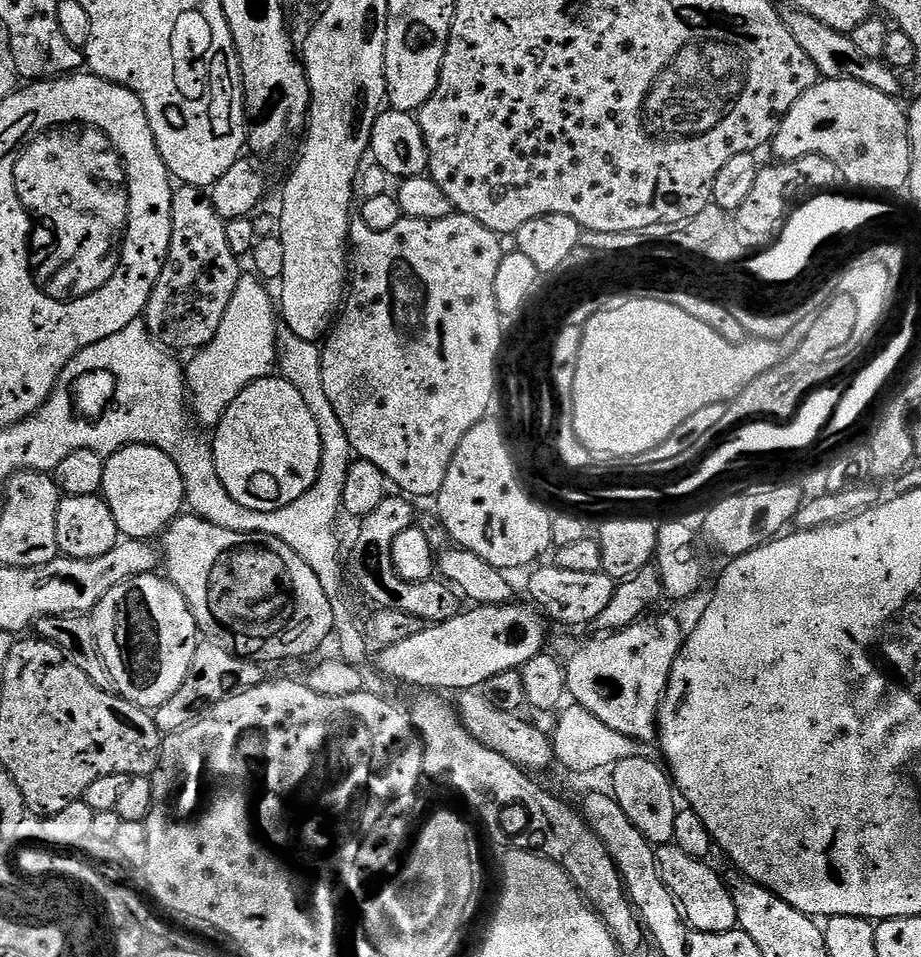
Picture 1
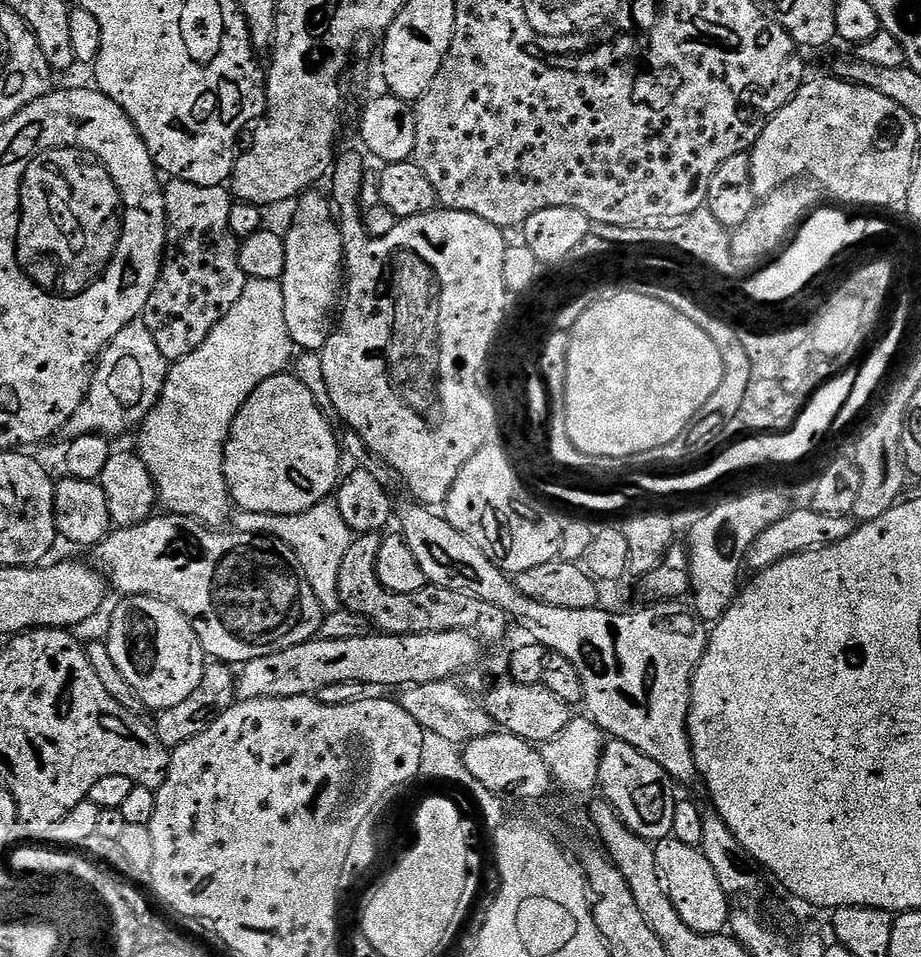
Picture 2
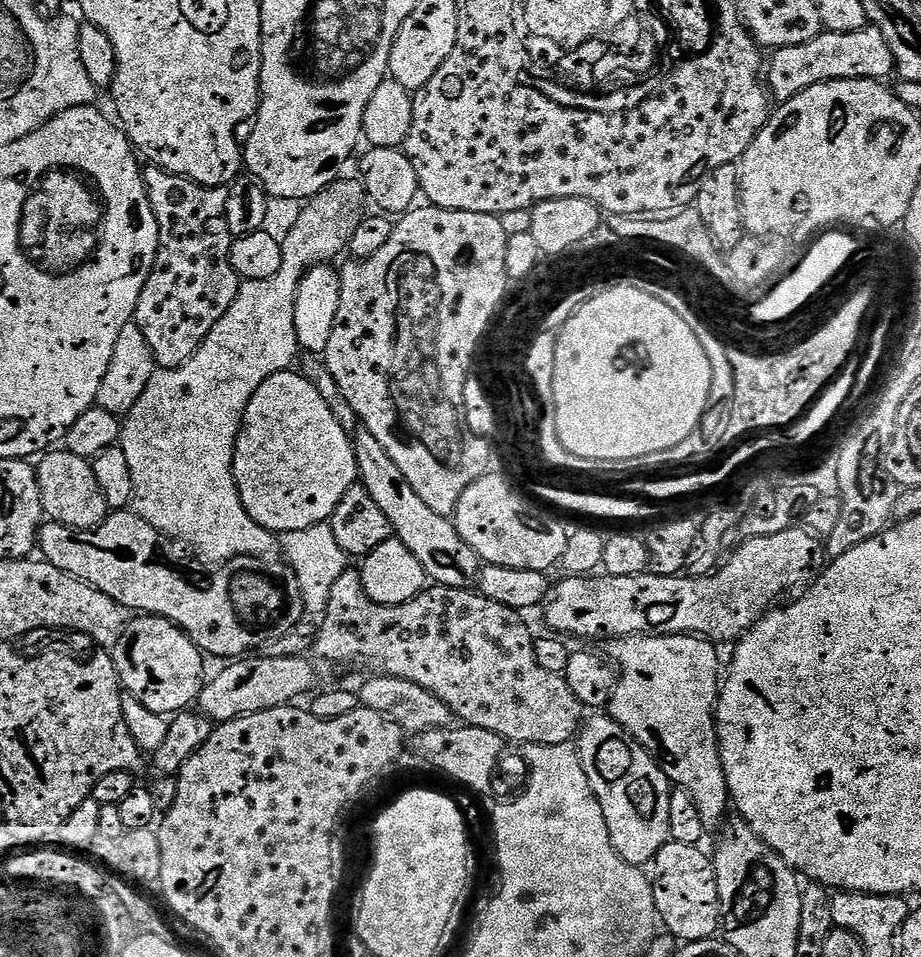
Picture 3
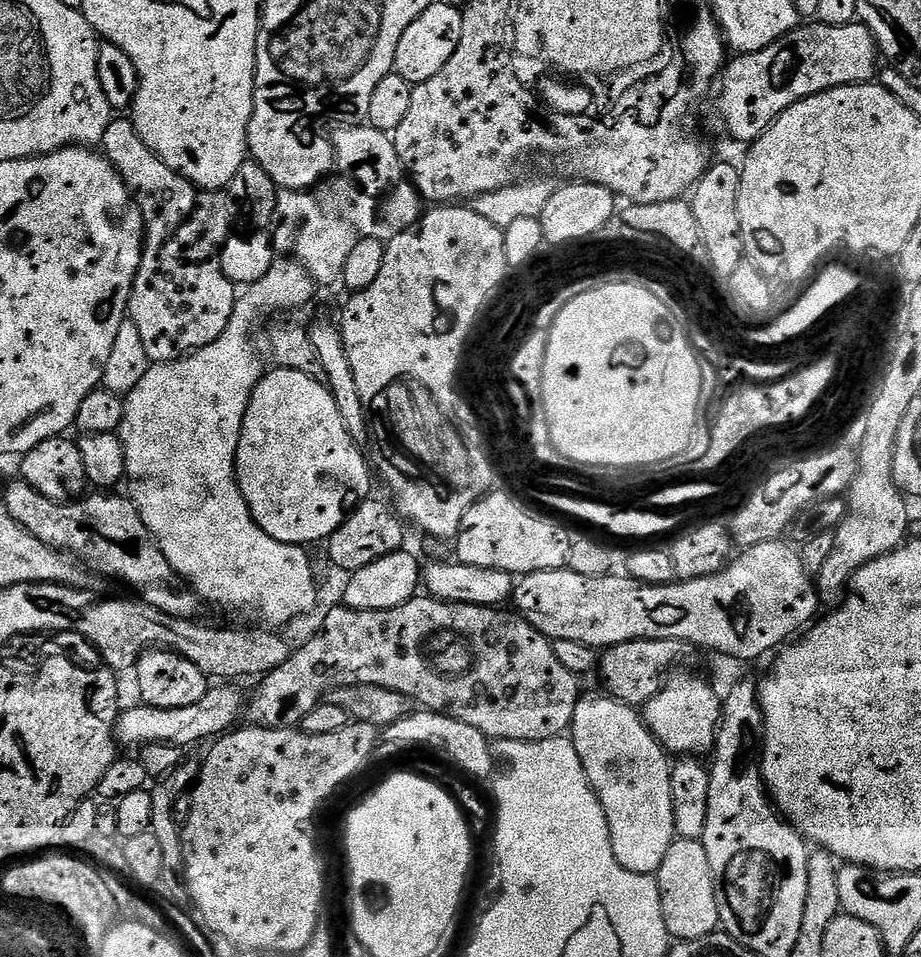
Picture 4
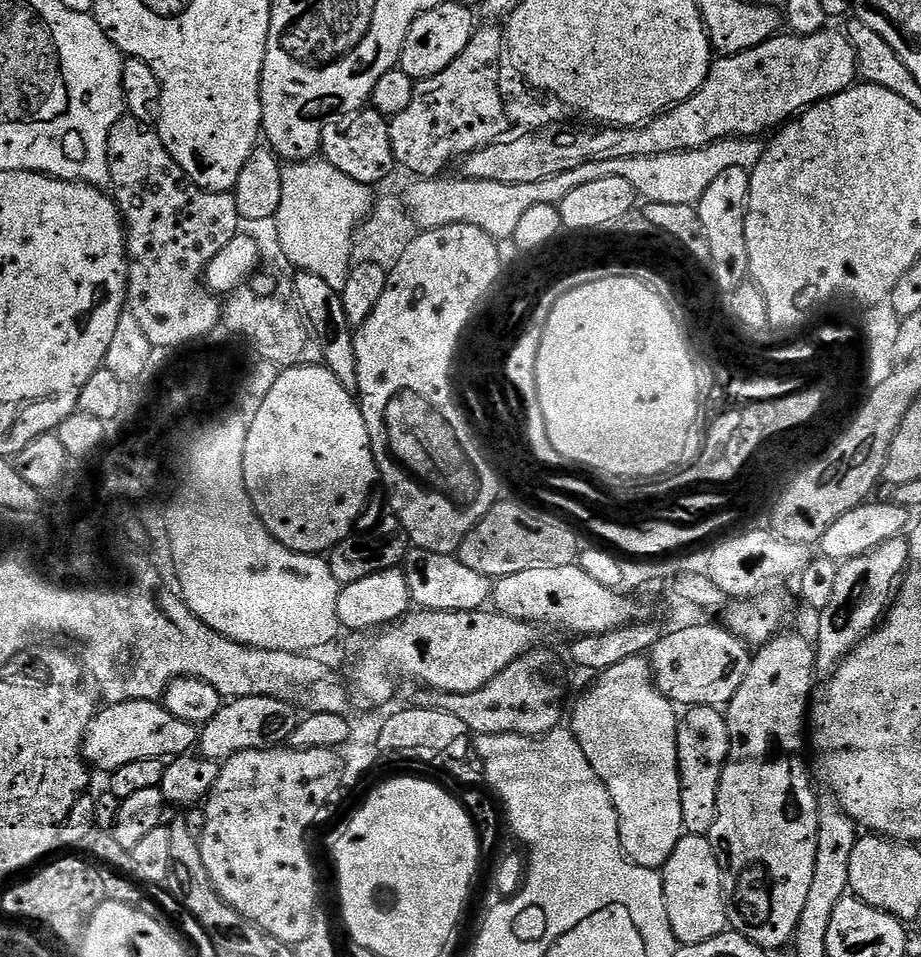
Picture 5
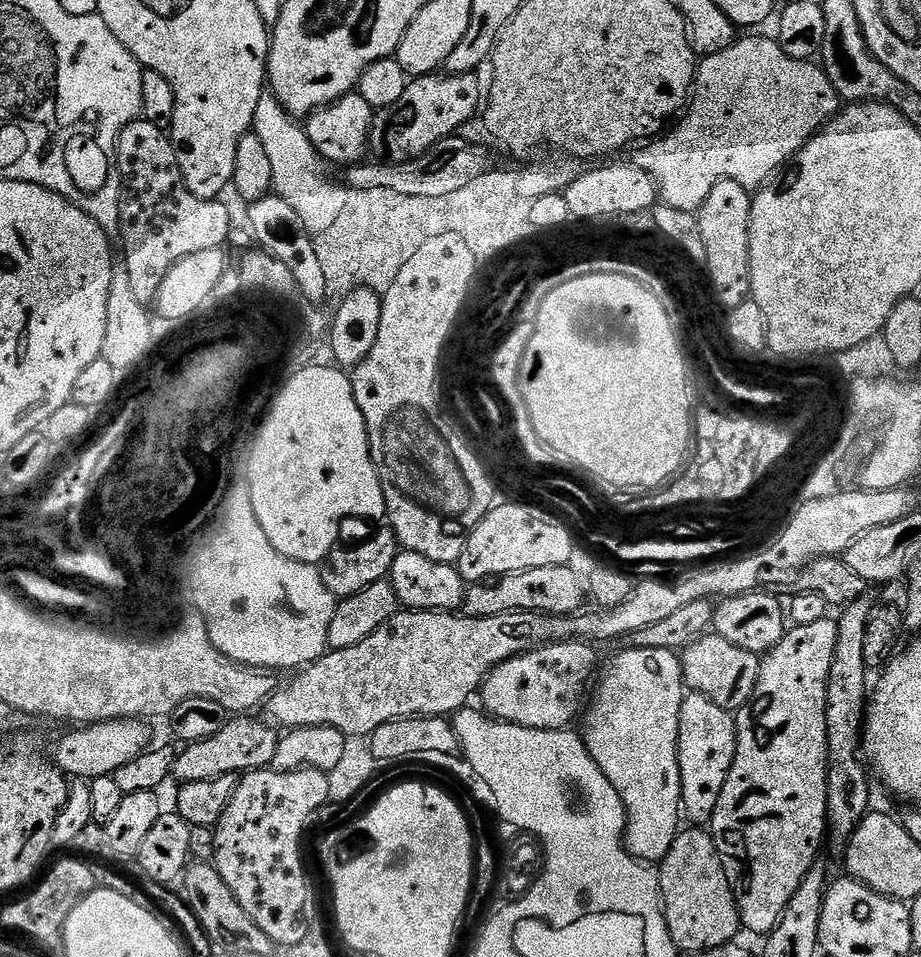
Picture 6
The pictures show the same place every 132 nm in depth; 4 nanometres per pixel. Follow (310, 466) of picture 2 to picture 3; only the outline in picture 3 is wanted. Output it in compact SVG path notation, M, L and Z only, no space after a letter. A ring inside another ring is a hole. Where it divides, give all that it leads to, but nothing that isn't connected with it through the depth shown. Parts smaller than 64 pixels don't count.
M297 372L274 374L254 390L234 450L234 478L242 506L258 526L273 534L331 521L342 494L358 480L353 439L342 430L322 394Z

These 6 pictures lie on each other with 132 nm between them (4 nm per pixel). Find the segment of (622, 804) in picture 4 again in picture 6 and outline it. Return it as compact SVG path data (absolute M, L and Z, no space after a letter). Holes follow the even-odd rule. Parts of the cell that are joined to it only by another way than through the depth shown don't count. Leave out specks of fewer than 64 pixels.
M625 647L624 652L620 652L608 664L608 673L604 676L604 681L600 684L600 689L591 697L590 703L586 708L584 720L584 732L582 731L582 739L584 745L587 746L588 752L594 758L594 762L598 762L598 766L602 770L602 774L606 774L606 778L610 778L612 785L618 790L620 802L623 811L626 813L626 848L631 855L635 856L640 862L659 862L663 860L664 855L670 850L670 846L676 841L678 835L678 827L676 823L682 817L682 797L680 795L680 753L678 745L680 742L680 711L682 710L682 702L686 695L686 681L684 678L684 666L681 657L670 648L629 648Z

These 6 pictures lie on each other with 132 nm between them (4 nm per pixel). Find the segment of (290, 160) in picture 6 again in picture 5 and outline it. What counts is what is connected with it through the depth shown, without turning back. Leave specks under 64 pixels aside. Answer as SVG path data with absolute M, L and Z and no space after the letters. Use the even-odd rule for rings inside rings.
M323 158L285 163L281 172L282 202L278 202L275 220L282 253L296 272L314 274L339 293L343 290L340 284L346 286L344 272L352 273L348 268L348 232L360 220L360 212L368 208L368 192L362 182L352 184L354 178Z

